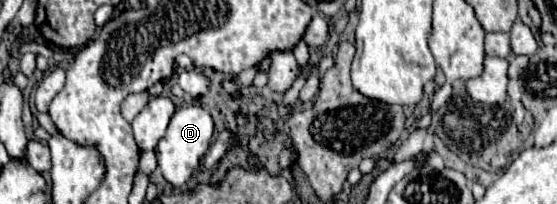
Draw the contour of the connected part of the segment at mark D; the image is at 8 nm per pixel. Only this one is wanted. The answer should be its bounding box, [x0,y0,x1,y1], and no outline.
[155,105,213,187]

